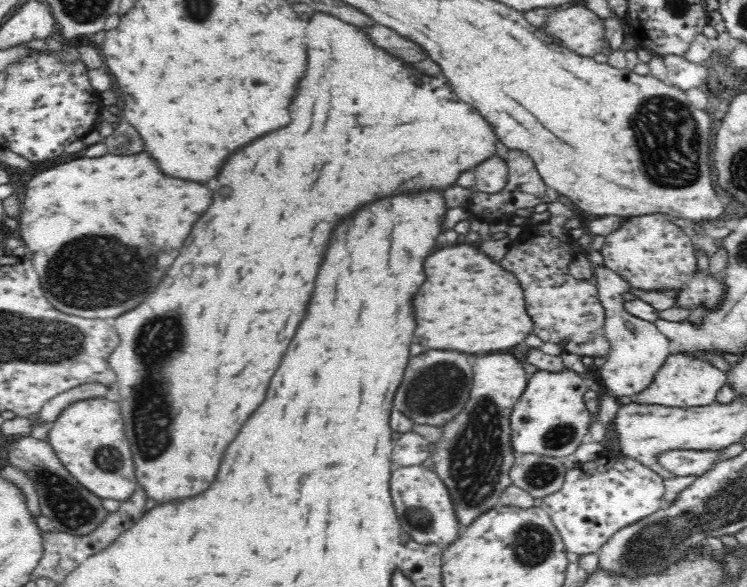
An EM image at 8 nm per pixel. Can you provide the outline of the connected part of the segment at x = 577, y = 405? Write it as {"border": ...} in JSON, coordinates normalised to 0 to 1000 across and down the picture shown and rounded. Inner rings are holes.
{"border":[[[755,627],[750,632],[718,630],[707,644],[699,676],[688,690],[684,702],[684,758],[692,775],[715,773],[731,779],[758,779],[767,775],[779,756],[779,746],[787,739],[793,712],[782,690],[782,673],[787,666],[779,639],[774,630]]]}

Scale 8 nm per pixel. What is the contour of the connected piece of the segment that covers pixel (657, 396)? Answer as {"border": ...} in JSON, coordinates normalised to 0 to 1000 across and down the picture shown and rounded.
{"border":[[[905,600],[881,630],[871,658],[850,676],[849,687],[894,693],[936,693],[954,688],[960,670],[973,654],[973,635],[957,627],[944,612]]]}

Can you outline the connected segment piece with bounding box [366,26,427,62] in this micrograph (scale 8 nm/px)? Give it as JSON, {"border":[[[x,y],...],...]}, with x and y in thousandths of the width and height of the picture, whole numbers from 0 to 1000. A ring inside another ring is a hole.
{"border":[[[501,44],[501,48],[490,48],[490,55],[495,58],[495,65],[514,82],[517,89],[527,92],[533,99],[538,99],[541,106],[565,106],[570,99],[570,87],[554,73],[554,70],[544,68],[544,63],[522,51],[514,44]]]}

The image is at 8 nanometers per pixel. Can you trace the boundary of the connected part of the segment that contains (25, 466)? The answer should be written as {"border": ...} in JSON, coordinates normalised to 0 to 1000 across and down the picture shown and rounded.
{"border":[[[28,741],[24,750],[9,756],[9,768],[13,792],[35,802],[35,813],[48,825],[55,876],[64,881],[78,905],[112,913],[126,906],[142,886],[146,872],[137,850],[102,819],[80,789],[64,751]]]}

